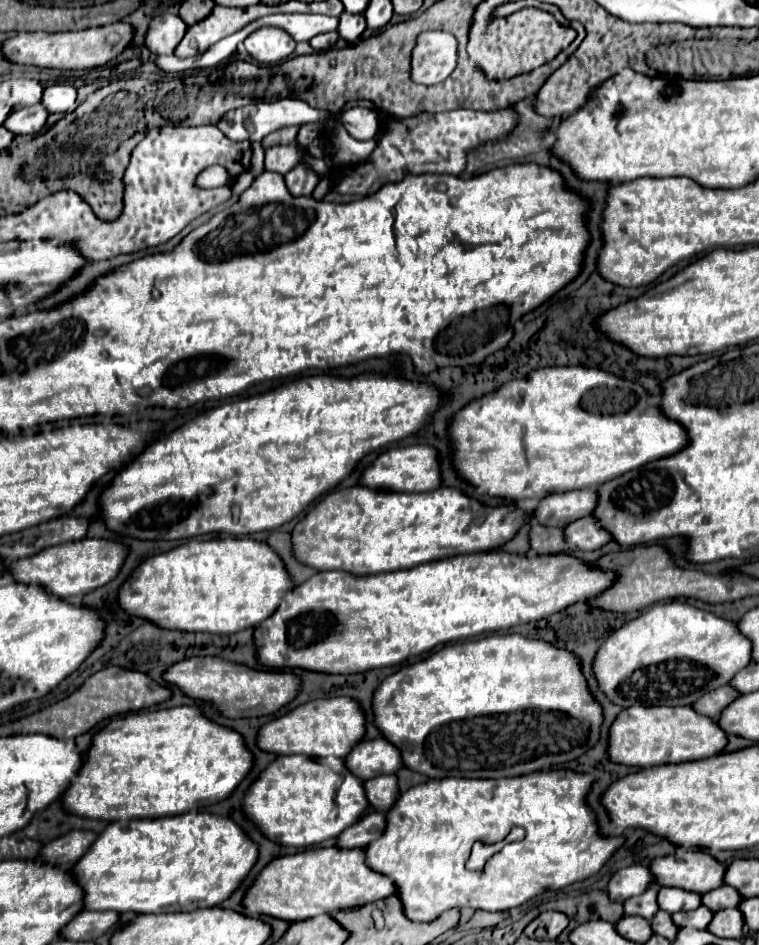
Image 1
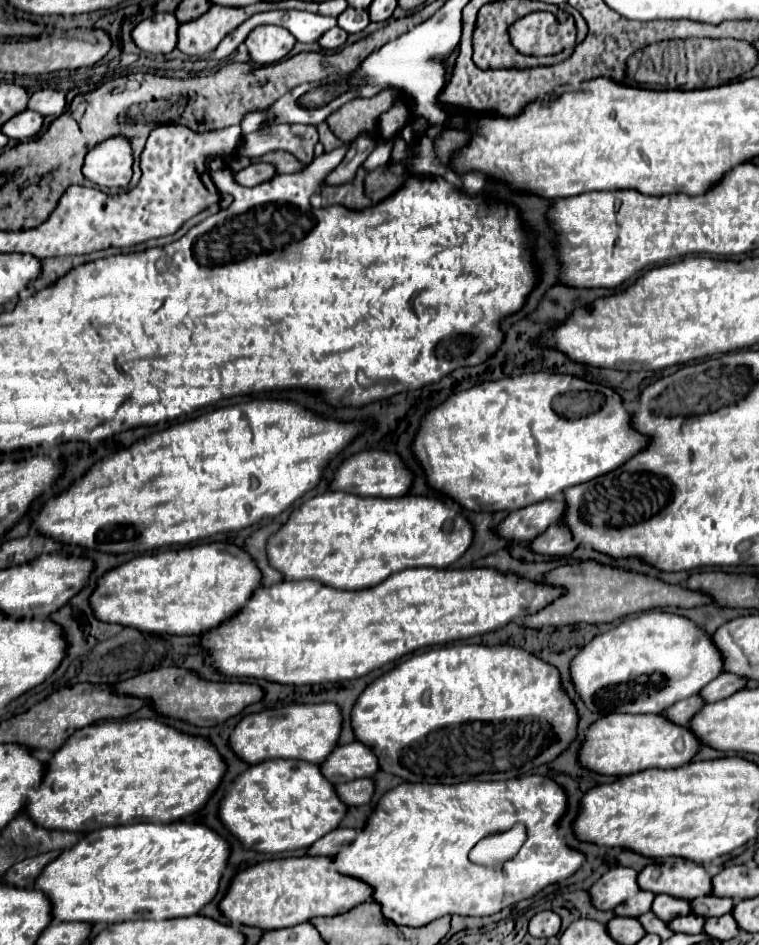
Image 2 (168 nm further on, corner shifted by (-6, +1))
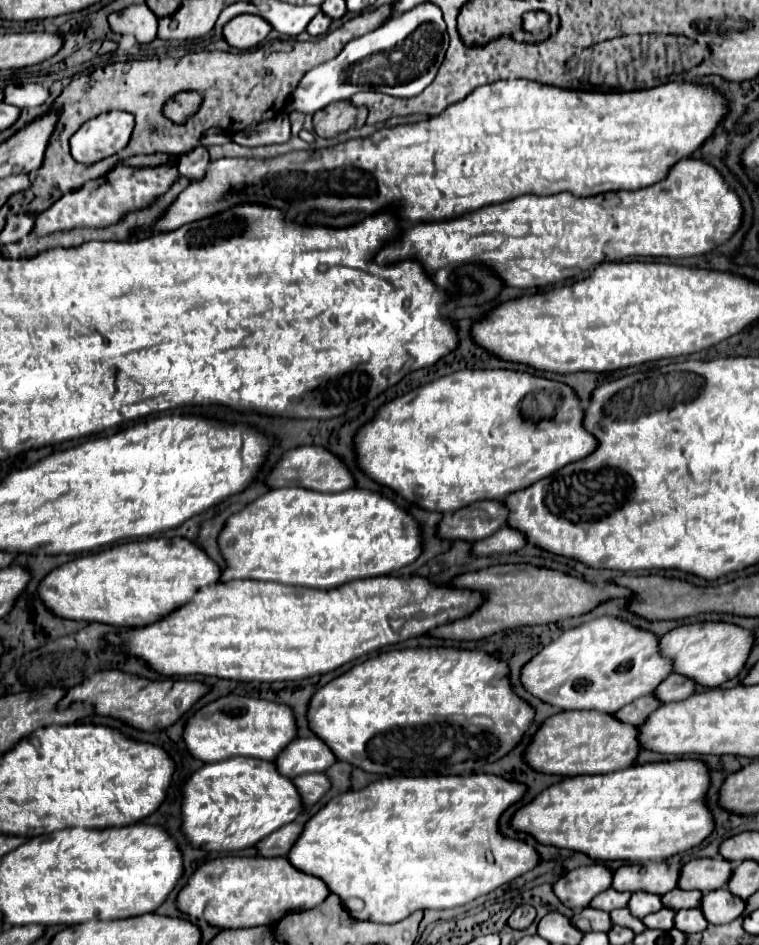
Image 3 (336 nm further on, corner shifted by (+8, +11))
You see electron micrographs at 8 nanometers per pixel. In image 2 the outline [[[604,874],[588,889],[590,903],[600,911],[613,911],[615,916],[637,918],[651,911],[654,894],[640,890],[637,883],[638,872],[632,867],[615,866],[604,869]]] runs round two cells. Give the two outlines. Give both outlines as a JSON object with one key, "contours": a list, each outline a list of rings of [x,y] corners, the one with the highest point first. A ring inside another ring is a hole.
{"contours":[[[[615,866],[604,869],[604,874],[588,889],[590,903],[600,911],[613,911],[640,891],[638,872],[632,867]]],[[[640,890],[624,903],[617,905],[613,910],[614,915],[637,918],[639,915],[651,911],[654,898],[654,894],[650,894],[650,891]]]]}

